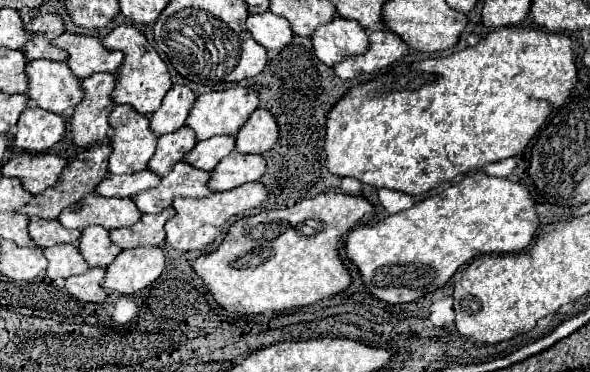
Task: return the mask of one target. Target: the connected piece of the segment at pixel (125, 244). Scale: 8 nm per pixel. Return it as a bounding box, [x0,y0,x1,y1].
[110,209,174,249]

